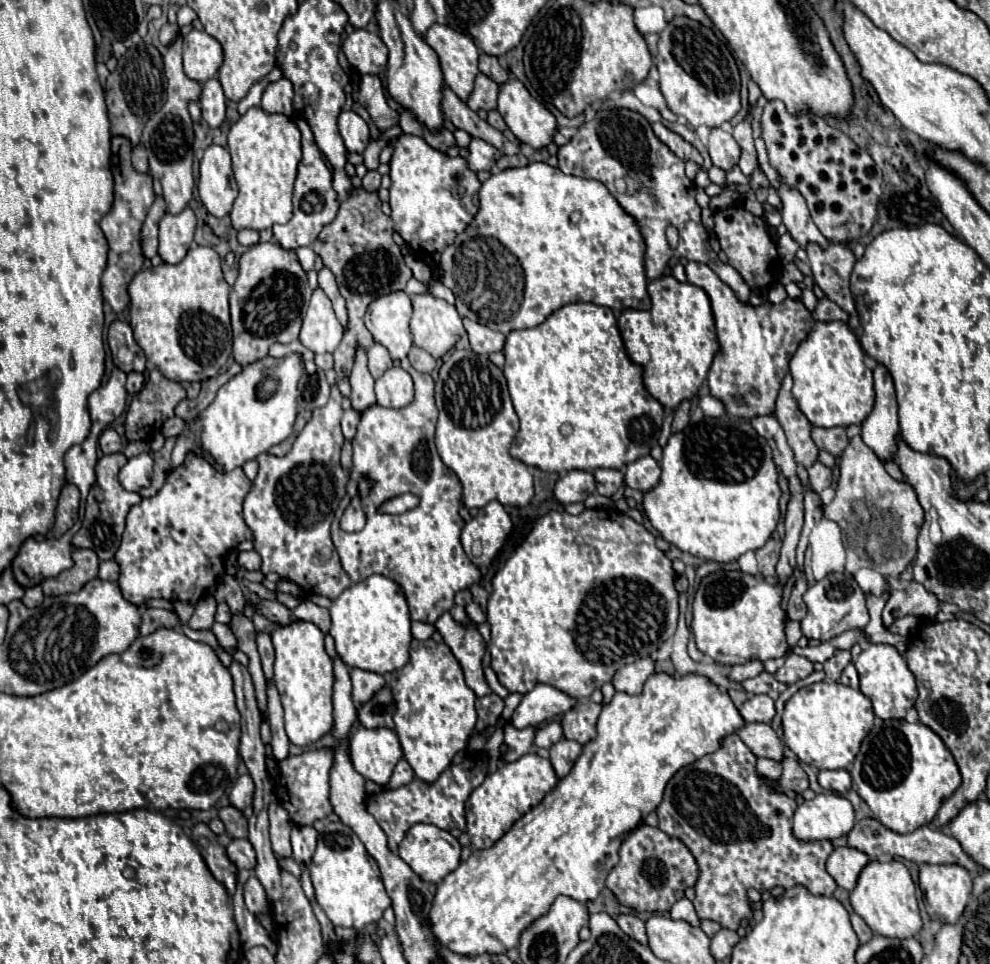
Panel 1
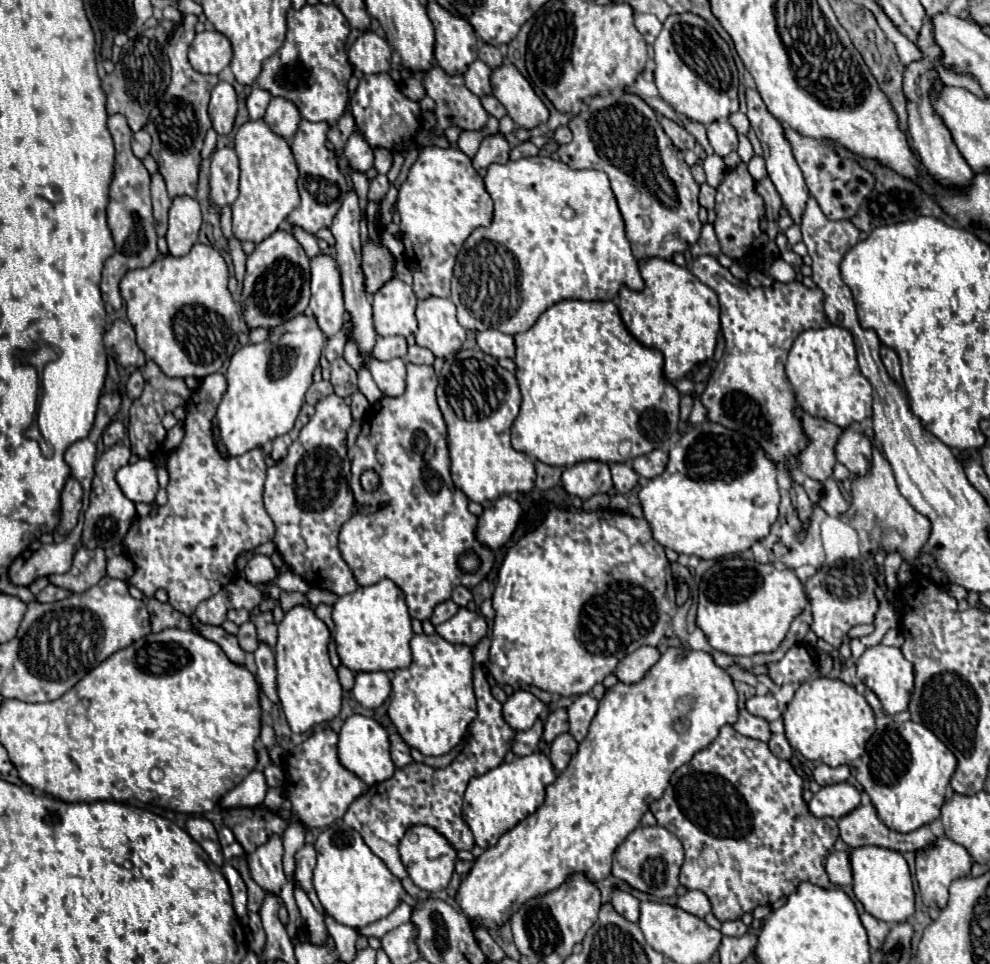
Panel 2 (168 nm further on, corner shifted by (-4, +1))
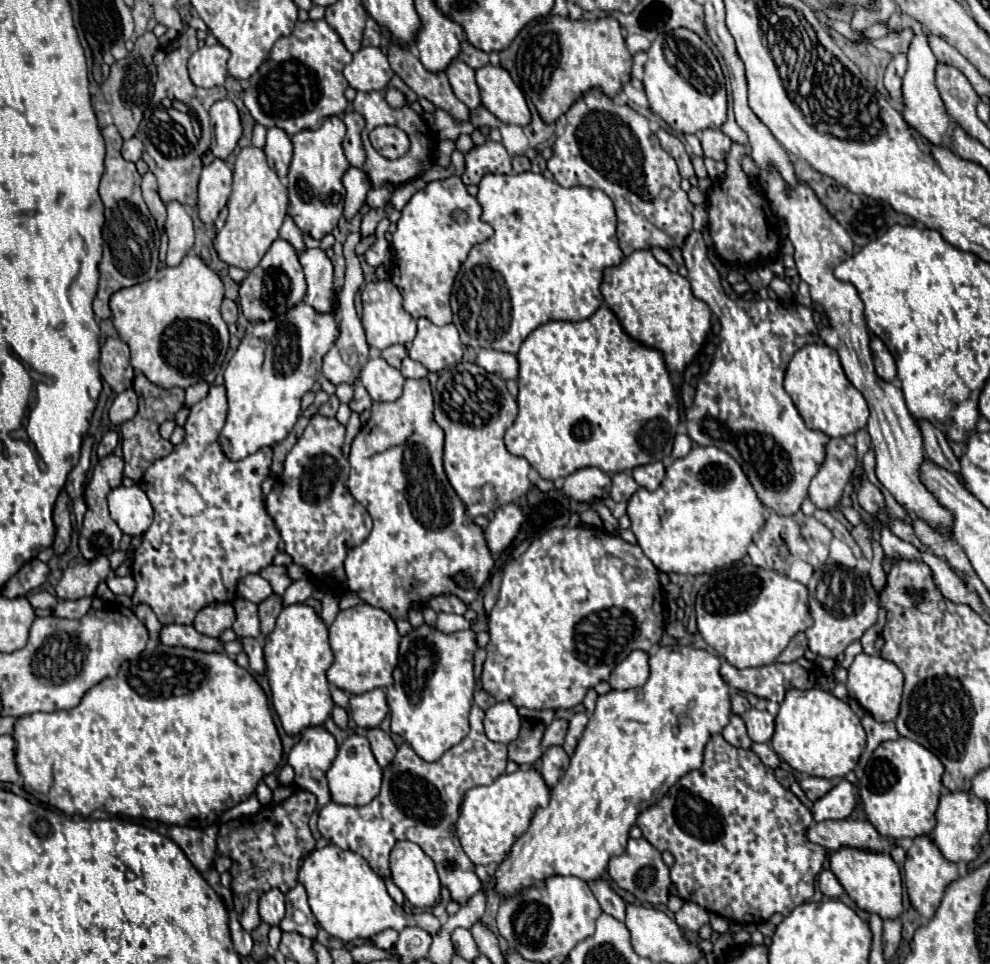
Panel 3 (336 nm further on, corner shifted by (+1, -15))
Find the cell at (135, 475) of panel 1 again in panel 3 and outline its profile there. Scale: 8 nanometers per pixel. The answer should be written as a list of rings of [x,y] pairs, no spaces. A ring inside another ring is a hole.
[[[135,484],[131,488],[119,486],[109,492],[109,514],[119,528],[129,536],[141,536],[153,522],[153,508],[147,494]]]

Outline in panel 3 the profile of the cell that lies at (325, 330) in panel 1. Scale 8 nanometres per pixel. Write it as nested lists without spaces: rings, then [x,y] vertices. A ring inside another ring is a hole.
[[[305,248],[299,254],[299,262],[307,278],[305,302],[319,312],[337,310],[333,302],[333,264],[321,248]]]

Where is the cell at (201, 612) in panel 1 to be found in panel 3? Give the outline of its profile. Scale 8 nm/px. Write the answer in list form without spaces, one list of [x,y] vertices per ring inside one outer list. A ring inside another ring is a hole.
[[[215,602],[209,604],[207,608],[201,608],[195,616],[195,630],[211,636],[211,638],[219,638],[223,630],[231,628],[235,622],[235,610],[231,604],[223,604],[223,602]]]

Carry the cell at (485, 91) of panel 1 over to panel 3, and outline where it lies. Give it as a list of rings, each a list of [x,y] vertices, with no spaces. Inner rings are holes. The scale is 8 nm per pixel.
[[[455,58],[447,70],[445,70],[447,78],[449,78],[449,84],[455,92],[455,96],[467,104],[467,108],[477,108],[481,104],[481,98],[479,98],[479,88],[477,88],[477,82],[475,82],[475,70],[471,66],[467,66],[461,58]]]

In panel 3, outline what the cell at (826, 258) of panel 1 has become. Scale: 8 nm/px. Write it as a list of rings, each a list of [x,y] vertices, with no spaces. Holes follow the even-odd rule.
[[[767,168],[759,172],[759,178],[767,184],[767,200],[773,210],[781,218],[785,218],[789,226],[789,240],[795,248],[795,264],[797,272],[803,282],[809,284],[811,300],[821,298],[819,304],[823,306],[829,324],[819,332],[823,342],[837,350],[839,358],[843,354],[843,370],[849,382],[863,394],[869,404],[869,422],[867,430],[873,442],[873,450],[877,456],[877,478],[879,482],[895,496],[895,500],[915,516],[921,516],[929,522],[931,528],[937,532],[951,536],[953,516],[949,510],[939,506],[939,502],[931,496],[931,492],[919,480],[919,466],[925,458],[921,430],[905,406],[905,398],[901,388],[893,386],[891,382],[881,380],[873,368],[873,356],[869,348],[869,328],[863,316],[863,302],[859,300],[857,288],[853,284],[841,282],[833,276],[835,266],[847,260],[853,254],[853,240],[847,236],[847,230],[831,216],[831,212],[821,204],[819,196],[813,188],[799,180],[797,186],[789,186],[775,168]]]

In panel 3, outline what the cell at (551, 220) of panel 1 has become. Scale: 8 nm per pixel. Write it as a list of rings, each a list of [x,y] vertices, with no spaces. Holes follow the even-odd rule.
[[[523,172],[523,174],[509,174],[509,176],[501,176],[501,174],[487,174],[483,176],[483,180],[479,182],[479,192],[477,192],[477,202],[483,208],[481,220],[487,222],[489,226],[493,226],[495,234],[473,246],[473,250],[469,252],[469,258],[463,262],[455,284],[453,284],[453,294],[451,294],[451,308],[453,308],[453,324],[459,330],[461,342],[465,346],[471,348],[493,348],[499,352],[509,352],[509,354],[517,354],[521,342],[541,324],[551,322],[551,320],[569,320],[569,322],[579,322],[589,318],[601,304],[603,304],[603,296],[599,292],[601,280],[603,280],[603,270],[607,266],[617,266],[623,260],[623,252],[619,248],[617,242],[617,216],[615,216],[615,208],[611,198],[603,192],[603,190],[593,190],[593,188],[581,188],[581,186],[573,186],[573,188],[563,188],[553,180],[543,178],[541,174],[533,174],[533,172]]]

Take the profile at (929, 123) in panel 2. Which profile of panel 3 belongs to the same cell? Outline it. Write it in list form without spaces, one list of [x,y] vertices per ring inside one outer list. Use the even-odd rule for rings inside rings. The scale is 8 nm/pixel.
[[[913,22],[913,42],[909,46],[909,52],[907,52],[907,60],[909,60],[909,66],[907,66],[907,72],[905,72],[905,78],[903,78],[903,118],[907,120],[907,124],[911,128],[915,128],[919,134],[923,134],[929,142],[933,144],[941,144],[945,132],[949,130],[949,116],[943,108],[943,100],[939,96],[939,90],[935,86],[935,66],[937,66],[937,58],[935,54],[931,52],[929,44],[927,44],[927,30],[919,24],[919,22]]]

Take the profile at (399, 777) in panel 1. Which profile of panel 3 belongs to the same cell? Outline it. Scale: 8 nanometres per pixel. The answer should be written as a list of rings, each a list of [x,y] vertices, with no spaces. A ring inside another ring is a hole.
[[[371,728],[371,730],[367,732],[367,738],[369,738],[369,742],[371,742],[371,750],[373,750],[373,756],[377,758],[379,766],[385,768],[385,766],[393,760],[395,752],[397,752],[395,742],[393,742],[391,736],[385,734],[381,728]]]

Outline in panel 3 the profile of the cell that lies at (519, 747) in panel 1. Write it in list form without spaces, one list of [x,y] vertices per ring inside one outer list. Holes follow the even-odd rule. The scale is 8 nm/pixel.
[[[523,720],[519,736],[507,744],[509,760],[517,762],[519,766],[535,764],[543,754],[541,748],[543,732],[545,732],[545,724],[541,720]]]

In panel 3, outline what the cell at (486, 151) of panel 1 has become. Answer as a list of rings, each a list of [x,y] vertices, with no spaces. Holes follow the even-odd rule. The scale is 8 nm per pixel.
[[[487,140],[465,154],[465,170],[461,174],[463,184],[479,184],[485,174],[511,174],[511,158],[501,142]]]

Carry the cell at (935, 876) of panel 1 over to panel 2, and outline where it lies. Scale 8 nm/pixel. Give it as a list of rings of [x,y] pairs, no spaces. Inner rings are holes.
[[[938,838],[934,848],[916,852],[916,878],[918,888],[924,894],[923,902],[936,909],[948,904],[948,888],[952,880],[960,876],[970,876],[972,858],[960,844]]]

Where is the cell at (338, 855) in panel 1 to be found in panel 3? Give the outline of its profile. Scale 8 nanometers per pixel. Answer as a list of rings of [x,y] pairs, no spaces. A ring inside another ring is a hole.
[[[333,844],[313,850],[303,860],[297,882],[305,886],[309,906],[321,928],[343,942],[351,942],[355,938],[371,938],[387,928],[401,932],[407,926],[415,926],[415,916],[407,914],[393,902],[381,876],[351,850],[341,850],[337,854],[337,846]]]

